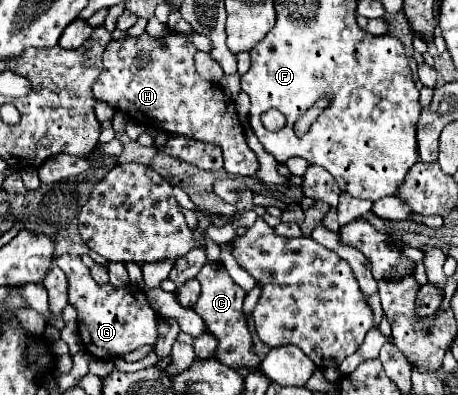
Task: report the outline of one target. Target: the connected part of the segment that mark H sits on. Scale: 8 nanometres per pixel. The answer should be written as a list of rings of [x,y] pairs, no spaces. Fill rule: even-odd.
[[[144,33],[140,37],[112,39],[104,51],[104,57],[102,57],[104,69],[102,69],[100,77],[96,79],[96,83],[92,85],[92,93],[98,101],[106,101],[118,113],[126,113],[126,117],[138,121],[144,127],[156,127],[158,131],[164,131],[164,133],[184,135],[190,139],[198,139],[198,141],[222,147],[224,169],[232,175],[252,177],[252,175],[256,175],[260,165],[258,165],[256,155],[246,145],[234,101],[224,95],[220,85],[198,77],[198,71],[194,67],[194,53],[196,53],[196,47],[192,43],[188,43],[184,33],[170,33],[162,39],[150,37],[148,33]]]

